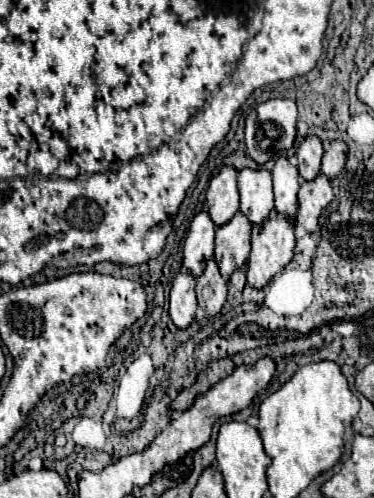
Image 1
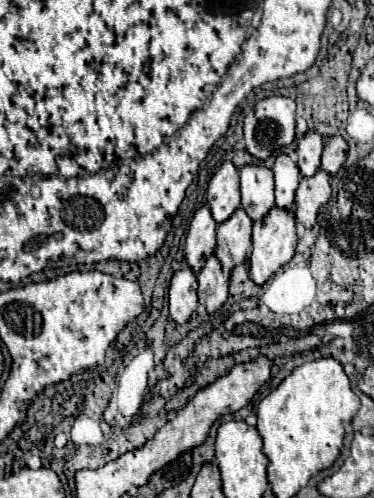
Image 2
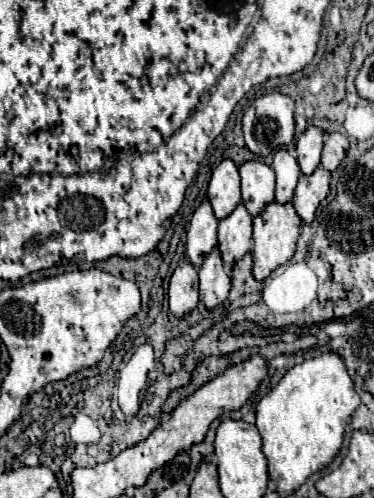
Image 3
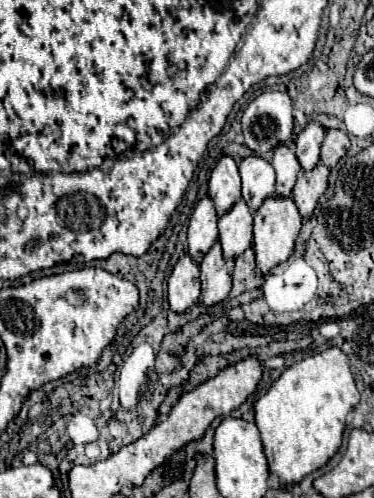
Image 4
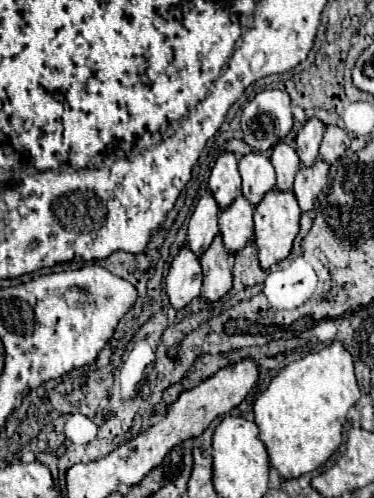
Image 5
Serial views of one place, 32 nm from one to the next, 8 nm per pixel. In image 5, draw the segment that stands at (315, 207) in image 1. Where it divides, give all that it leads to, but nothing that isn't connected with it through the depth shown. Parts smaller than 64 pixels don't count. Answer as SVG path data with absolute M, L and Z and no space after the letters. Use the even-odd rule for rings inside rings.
M314 160L314 164L310 166L302 166L296 174L296 180L294 180L294 194L296 194L296 200L300 204L300 210L306 212L314 206L314 200L316 196L320 194L320 190L326 186L326 180L328 180L328 164L324 160Z

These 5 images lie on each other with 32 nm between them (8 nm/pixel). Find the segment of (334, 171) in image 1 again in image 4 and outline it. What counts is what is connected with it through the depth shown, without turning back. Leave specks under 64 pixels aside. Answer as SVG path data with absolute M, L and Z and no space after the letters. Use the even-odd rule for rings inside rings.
M328 128L322 148L320 148L320 162L332 168L346 154L348 148L350 148L350 138L346 136L346 132L338 128Z

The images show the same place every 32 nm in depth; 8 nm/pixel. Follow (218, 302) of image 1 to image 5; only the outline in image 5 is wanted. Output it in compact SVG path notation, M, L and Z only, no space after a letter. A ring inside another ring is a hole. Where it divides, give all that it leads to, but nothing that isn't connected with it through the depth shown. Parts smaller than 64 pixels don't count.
M220 234L212 240L208 250L202 254L200 262L202 262L202 274L204 274L202 298L206 298L208 302L220 300L232 288L230 254L226 252Z

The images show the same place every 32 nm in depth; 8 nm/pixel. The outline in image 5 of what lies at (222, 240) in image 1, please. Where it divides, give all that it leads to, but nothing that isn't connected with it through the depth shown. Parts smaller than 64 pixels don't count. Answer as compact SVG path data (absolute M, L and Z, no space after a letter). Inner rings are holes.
M238 194L236 200L220 212L220 234L228 252L238 252L252 240L254 236L252 212L254 206L244 194Z

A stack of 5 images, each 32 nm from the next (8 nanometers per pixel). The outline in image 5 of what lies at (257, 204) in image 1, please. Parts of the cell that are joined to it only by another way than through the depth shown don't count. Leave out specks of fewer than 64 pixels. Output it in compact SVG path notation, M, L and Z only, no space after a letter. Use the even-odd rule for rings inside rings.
M258 150L240 158L240 174L242 174L242 194L254 206L276 184L272 160Z

